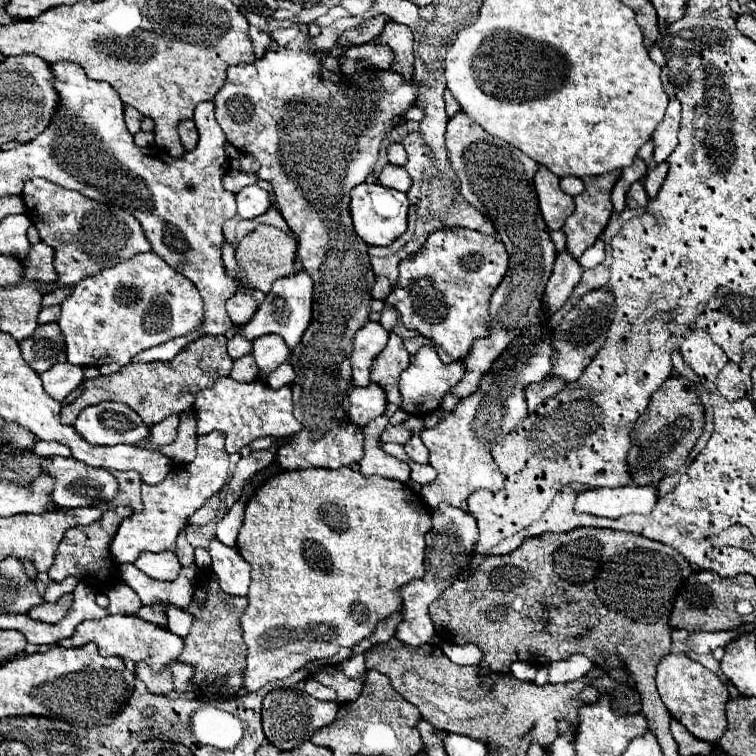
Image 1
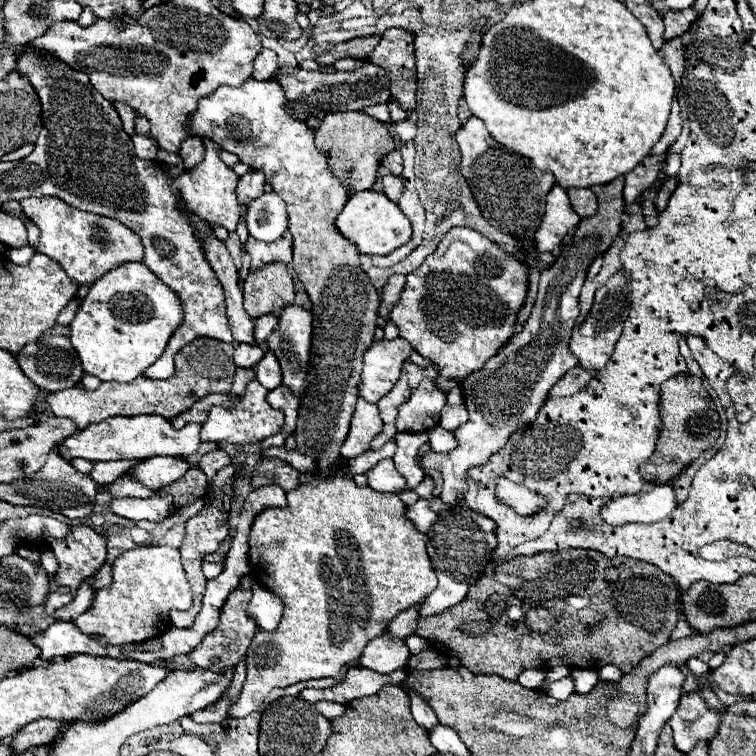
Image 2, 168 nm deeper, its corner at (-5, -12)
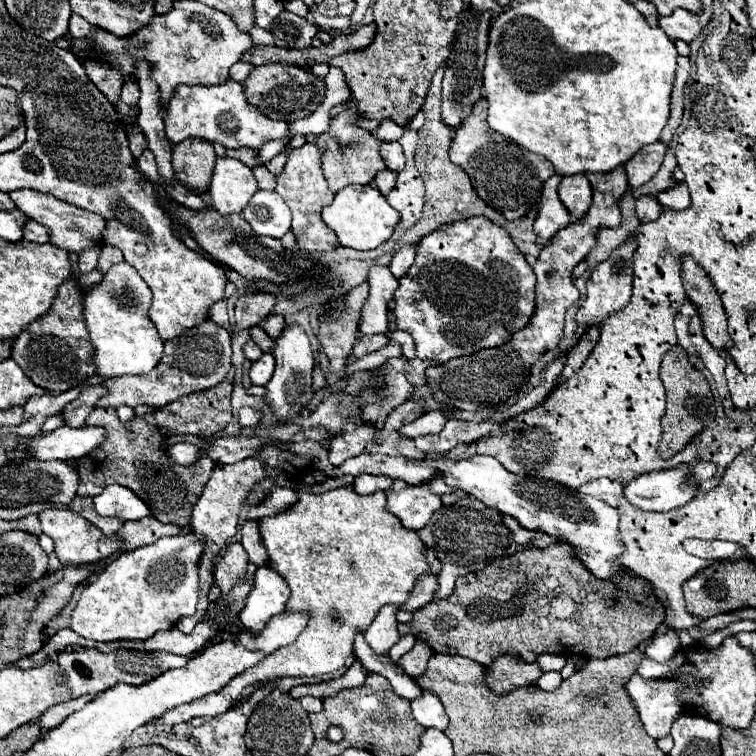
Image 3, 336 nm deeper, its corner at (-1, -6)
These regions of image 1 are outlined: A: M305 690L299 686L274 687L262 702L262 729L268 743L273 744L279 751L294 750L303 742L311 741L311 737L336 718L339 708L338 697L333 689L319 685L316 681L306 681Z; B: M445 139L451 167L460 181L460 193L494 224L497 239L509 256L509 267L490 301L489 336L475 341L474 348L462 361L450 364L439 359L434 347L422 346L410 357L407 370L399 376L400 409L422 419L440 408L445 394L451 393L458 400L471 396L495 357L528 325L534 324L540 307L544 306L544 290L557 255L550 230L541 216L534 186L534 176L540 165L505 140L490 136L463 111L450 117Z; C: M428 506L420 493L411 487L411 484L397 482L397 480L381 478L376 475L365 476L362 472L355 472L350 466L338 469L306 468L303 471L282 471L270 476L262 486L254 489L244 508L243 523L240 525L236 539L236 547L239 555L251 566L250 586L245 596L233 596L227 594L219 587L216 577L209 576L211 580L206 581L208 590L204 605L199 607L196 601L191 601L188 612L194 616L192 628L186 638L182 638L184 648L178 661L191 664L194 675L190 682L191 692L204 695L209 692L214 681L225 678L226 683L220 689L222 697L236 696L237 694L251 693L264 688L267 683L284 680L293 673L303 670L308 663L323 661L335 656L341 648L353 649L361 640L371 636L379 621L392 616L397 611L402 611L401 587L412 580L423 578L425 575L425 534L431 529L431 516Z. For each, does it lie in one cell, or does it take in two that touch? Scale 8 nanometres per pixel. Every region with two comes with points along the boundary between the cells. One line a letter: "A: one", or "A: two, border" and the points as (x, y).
A: two, border (305, 689), (314, 697), (337, 702)
B: two, border (462, 360), (463, 373), (448, 390), (449, 392)
C: two, border (246, 594), (246, 608), (239, 618), (242, 642), (246, 648), (242, 682), (243, 691)

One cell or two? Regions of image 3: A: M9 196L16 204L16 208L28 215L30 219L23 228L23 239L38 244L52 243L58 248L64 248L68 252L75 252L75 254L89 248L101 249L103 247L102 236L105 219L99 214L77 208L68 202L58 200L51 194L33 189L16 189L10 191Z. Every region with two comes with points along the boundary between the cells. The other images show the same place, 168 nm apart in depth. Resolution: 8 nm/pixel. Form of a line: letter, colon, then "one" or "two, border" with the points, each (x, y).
A: two, border (30, 220), (33, 219), (42, 223), (48, 229), (51, 242)

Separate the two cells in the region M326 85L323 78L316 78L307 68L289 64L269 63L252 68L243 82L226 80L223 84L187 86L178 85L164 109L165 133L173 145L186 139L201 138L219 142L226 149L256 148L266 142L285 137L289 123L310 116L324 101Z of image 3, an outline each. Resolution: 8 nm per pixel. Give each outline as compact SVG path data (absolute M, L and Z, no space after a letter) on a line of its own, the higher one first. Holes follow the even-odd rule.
M269 63L252 68L241 82L246 101L271 120L287 123L310 116L324 101L326 85L323 78L316 78L307 68L289 64Z
M231 79L216 85L178 85L165 105L163 119L166 137L173 145L194 137L219 142L226 149L259 149L268 141L285 137L289 129L289 123L271 120L248 104L241 83Z

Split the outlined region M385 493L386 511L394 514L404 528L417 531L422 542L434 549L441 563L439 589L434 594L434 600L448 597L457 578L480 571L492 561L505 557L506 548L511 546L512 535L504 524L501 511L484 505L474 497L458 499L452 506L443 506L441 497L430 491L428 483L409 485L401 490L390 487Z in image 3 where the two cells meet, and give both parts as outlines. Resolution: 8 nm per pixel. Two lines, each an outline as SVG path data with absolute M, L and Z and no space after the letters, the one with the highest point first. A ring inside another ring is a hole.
M428 483L409 485L401 490L390 487L385 493L386 511L394 514L404 528L412 531L424 528L434 513L443 507L441 497L430 491Z
M474 497L458 499L452 506L441 507L417 534L425 545L434 549L441 563L438 570L439 589L434 594L434 600L452 594L457 578L480 571L492 561L505 557L506 548L511 546L512 540L501 511L484 505Z

